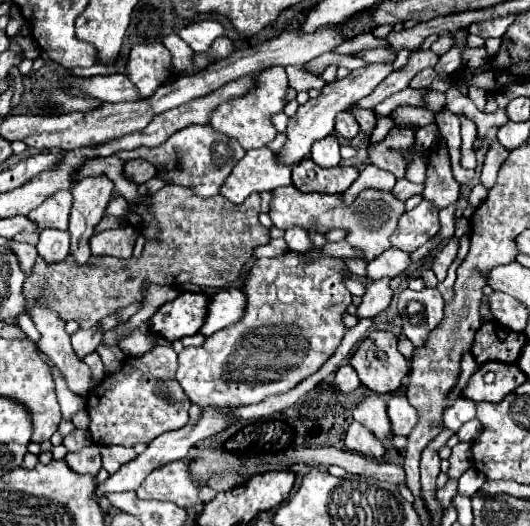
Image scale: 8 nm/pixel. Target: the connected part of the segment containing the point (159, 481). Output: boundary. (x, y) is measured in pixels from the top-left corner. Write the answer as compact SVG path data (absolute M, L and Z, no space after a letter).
M175 460L158 467L146 476L146 482L136 490L140 498L174 502L182 508L200 508L198 488L188 478L188 466L184 460Z

